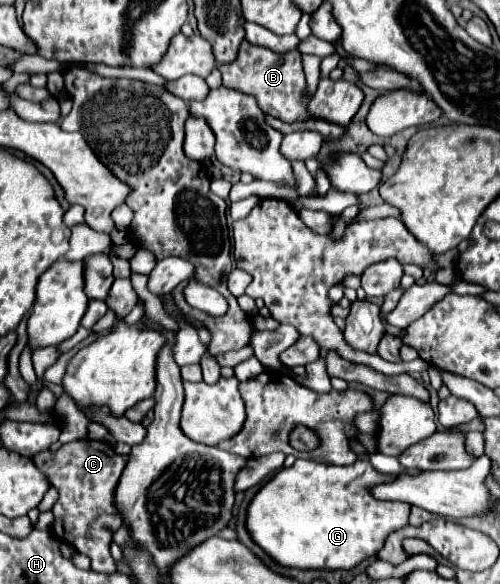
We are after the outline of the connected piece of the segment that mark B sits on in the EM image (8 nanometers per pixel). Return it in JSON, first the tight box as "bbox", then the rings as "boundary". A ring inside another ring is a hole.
{"bbox":[218,41,314,123],"boundary":[[[242,41],[236,61],[228,65],[218,65],[218,69],[222,73],[222,81],[226,87],[234,87],[238,91],[254,95],[264,113],[282,119],[286,123],[314,119],[308,111],[310,97],[306,95],[306,77],[302,71],[302,59],[298,49],[288,51],[286,55],[278,55],[266,47]]]}

